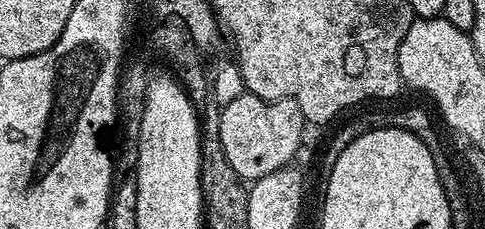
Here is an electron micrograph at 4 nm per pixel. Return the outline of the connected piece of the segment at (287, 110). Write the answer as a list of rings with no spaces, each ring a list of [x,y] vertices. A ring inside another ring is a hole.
[[[248,93],[234,94],[226,102],[219,124],[219,137],[222,138],[223,153],[240,180],[262,179],[267,177],[267,173],[275,173],[293,161],[293,154],[301,147],[301,130],[307,127],[294,107],[289,99],[269,103]],[[257,127],[267,128],[261,131],[261,139],[257,139]]]

